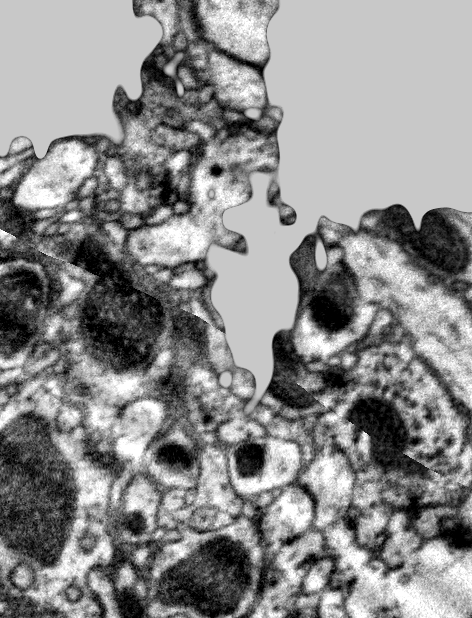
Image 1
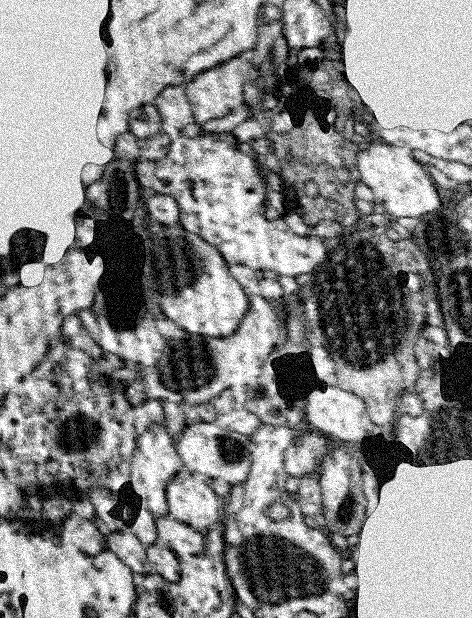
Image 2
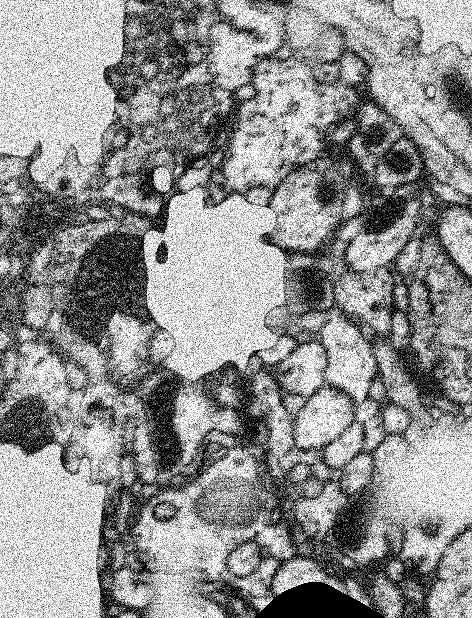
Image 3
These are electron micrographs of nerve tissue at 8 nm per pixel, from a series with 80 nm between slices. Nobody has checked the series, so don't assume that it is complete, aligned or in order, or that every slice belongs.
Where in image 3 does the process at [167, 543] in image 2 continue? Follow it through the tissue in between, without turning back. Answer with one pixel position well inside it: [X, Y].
[344, 450]

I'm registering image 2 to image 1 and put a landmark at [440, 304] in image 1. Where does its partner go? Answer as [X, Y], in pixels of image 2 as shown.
[17, 312]

